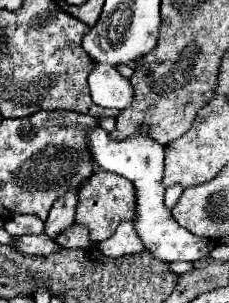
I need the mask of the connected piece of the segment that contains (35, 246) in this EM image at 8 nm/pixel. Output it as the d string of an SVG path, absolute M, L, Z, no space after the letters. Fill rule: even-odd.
M46 234L38 236L22 236L16 238L16 250L22 254L38 254L38 256L50 256L54 252L60 252L62 248Z

